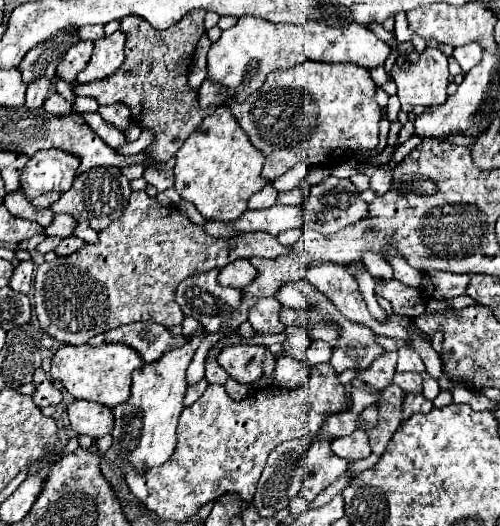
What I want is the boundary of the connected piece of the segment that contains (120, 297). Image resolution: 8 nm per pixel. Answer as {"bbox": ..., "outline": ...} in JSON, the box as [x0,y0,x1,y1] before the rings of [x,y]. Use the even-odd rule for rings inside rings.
{"bbox":[34,191,292,345],"outline":[[[134,191],[130,195],[130,203],[118,223],[100,231],[100,243],[84,245],[80,251],[56,257],[54,261],[44,261],[36,269],[34,279],[34,301],[36,301],[36,315],[40,327],[54,337],[62,345],[84,345],[90,337],[100,335],[108,329],[116,329],[118,325],[134,323],[134,321],[156,321],[166,329],[174,325],[182,325],[184,313],[174,301],[176,287],[190,275],[222,269],[230,261],[236,259],[250,259],[250,257],[264,257],[276,259],[290,253],[292,247],[282,247],[278,239],[270,233],[246,233],[234,239],[214,239],[202,231],[200,225],[192,223],[182,211],[176,207],[164,207],[156,199],[148,197],[144,191]]]}

